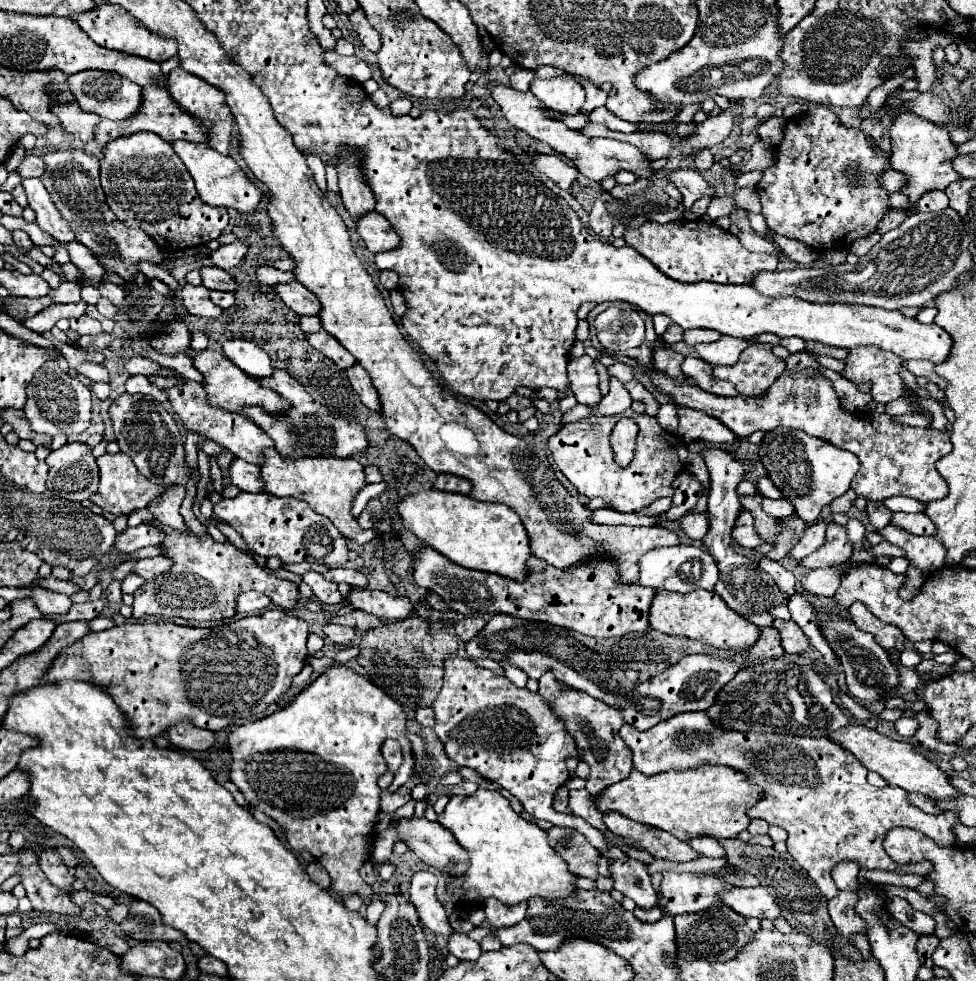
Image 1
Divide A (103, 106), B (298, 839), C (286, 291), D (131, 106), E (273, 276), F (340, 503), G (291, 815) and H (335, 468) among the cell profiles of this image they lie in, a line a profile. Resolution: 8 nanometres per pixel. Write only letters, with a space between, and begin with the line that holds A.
A D
B G
C
E
F H

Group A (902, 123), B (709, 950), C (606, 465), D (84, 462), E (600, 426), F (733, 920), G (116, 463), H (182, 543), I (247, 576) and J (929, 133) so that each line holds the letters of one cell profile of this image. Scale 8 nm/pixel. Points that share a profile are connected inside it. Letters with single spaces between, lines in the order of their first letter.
A J
B F
C E
D
G
H I

